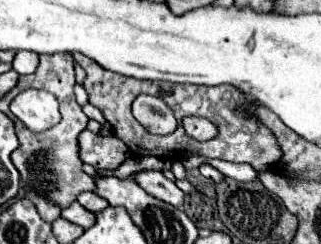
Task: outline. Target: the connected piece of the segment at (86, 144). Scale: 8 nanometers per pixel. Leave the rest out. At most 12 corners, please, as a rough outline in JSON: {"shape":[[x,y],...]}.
{"shape":[[88,130],[78,136],[80,160],[116,170],[130,152],[116,136]]}

